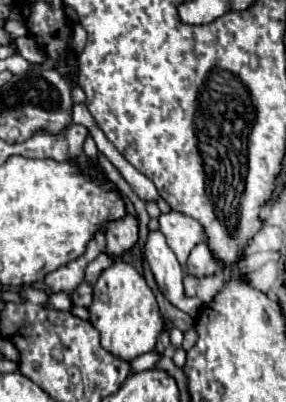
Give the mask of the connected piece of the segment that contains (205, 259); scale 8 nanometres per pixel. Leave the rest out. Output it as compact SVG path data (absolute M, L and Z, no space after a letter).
M200 242L190 258L188 258L188 274L196 276L196 278L204 278L204 276L212 276L218 270L222 270L222 262L214 256L212 248L208 246L208 242Z

